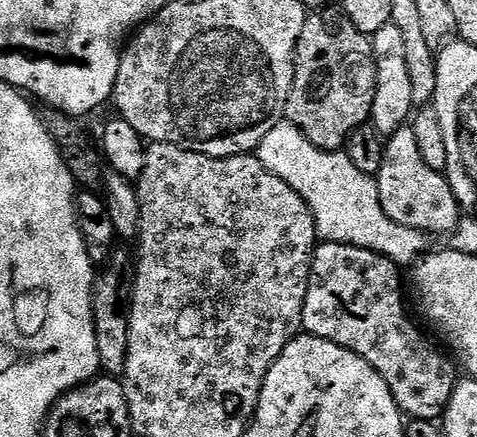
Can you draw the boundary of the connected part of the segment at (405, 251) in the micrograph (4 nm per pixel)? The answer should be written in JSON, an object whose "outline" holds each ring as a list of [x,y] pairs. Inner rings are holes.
{"outline":[[[283,122],[264,134],[256,149],[258,161],[276,178],[288,182],[314,215],[319,237],[331,244],[360,246],[372,250],[399,266],[413,265],[427,251],[427,233],[400,226],[384,214],[378,197],[378,181],[368,174],[360,174],[346,157],[345,151],[323,152],[312,146],[295,124]]]}

